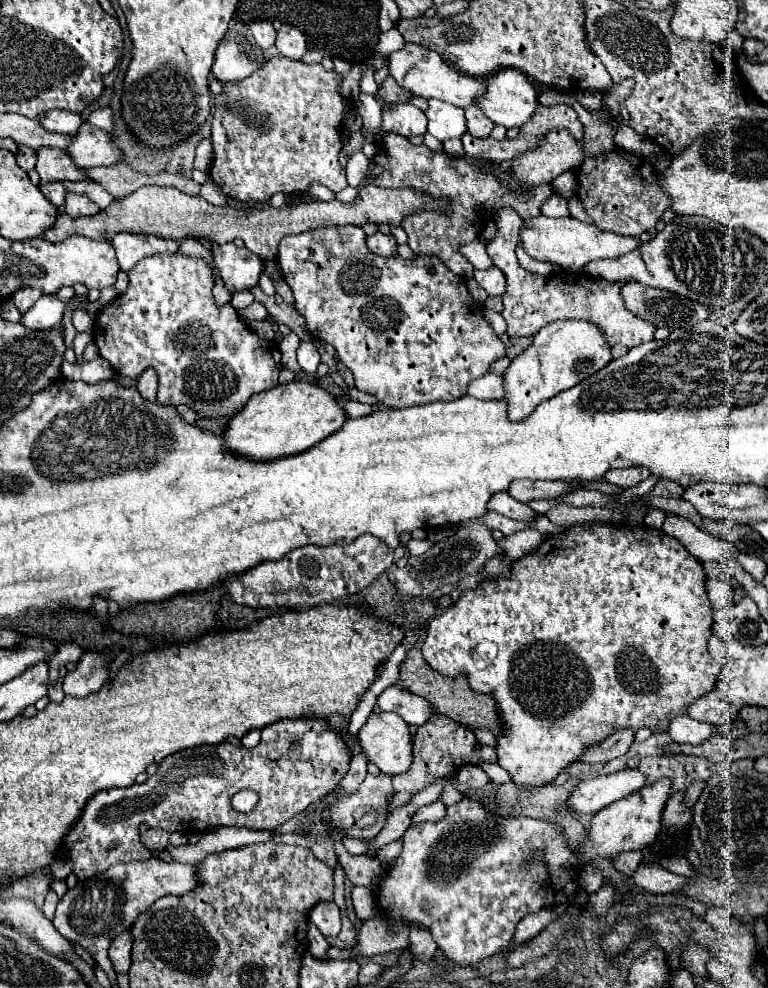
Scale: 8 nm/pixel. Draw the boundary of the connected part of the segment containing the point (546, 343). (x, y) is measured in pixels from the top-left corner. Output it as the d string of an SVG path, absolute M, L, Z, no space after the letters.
M580 319L554 321L542 327L534 343L512 359L510 367L504 373L504 391L508 401L508 417L512 421L526 419L542 401L578 385L588 375L600 371L612 361L612 351L600 327Z

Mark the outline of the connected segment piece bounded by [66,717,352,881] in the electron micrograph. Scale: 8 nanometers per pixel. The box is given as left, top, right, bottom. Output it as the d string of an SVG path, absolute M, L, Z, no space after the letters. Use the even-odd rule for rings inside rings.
M282 719L262 729L262 739L254 749L234 747L230 743L218 743L208 747L192 747L184 749L176 755L170 755L158 765L158 771L146 779L142 785L132 785L126 789L108 789L100 791L88 799L80 821L66 835L66 845L70 847L66 859L74 863L74 873L78 879L88 879L98 875L100 871L116 865L132 861L132 853L140 853L136 849L136 833L138 825L144 821L150 827L166 827L166 831L206 831L212 827L248 827L254 831L276 829L282 823L290 821L294 815L302 813L312 801L320 801L326 797L340 779L348 773L352 759L352 751L346 745L340 731L332 729L326 719ZM240 789L254 789L260 797L258 805L250 813L238 813L230 805L230 797Z

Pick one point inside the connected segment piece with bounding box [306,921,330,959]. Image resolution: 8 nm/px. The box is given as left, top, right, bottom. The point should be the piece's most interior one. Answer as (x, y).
(317, 944)

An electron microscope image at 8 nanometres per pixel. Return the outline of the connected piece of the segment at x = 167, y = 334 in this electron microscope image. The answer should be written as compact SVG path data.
M152 255L152 257L146 257L142 259L130 273L130 285L128 285L128 291L120 297L116 297L112 301L112 305L104 307L102 313L96 317L96 323L94 323L94 343L98 345L100 349L100 357L104 357L112 369L124 377L138 377L146 367L154 367L156 373L158 373L158 403L160 405L192 405L192 409L202 415L202 417L222 417L222 415L236 415L252 395L256 393L262 393L262 391L268 391L272 387L278 385L278 373L282 369L282 363L280 363L280 351L276 347L276 343L272 341L260 341L258 335L254 331L250 331L244 323L240 323L238 319L238 313L232 305L224 305L224 307L218 307L214 301L212 301L212 275L208 271L208 265L202 263L200 259L194 259L194 257L186 257L186 255Z

